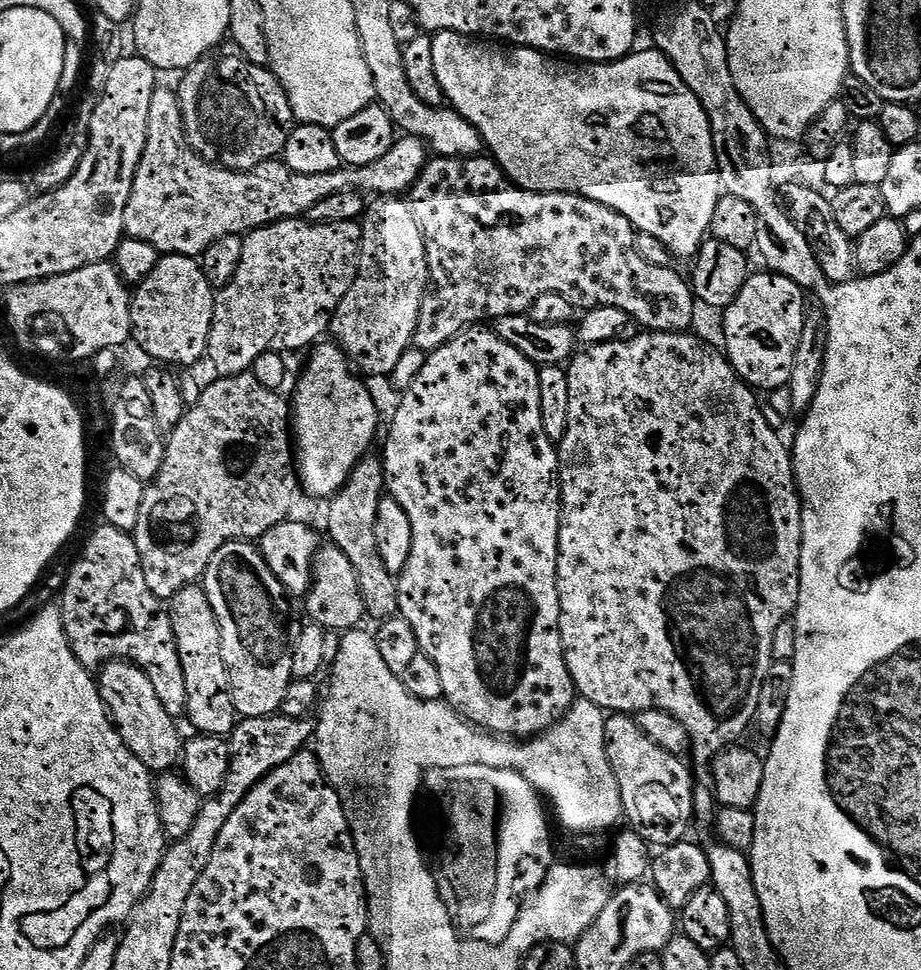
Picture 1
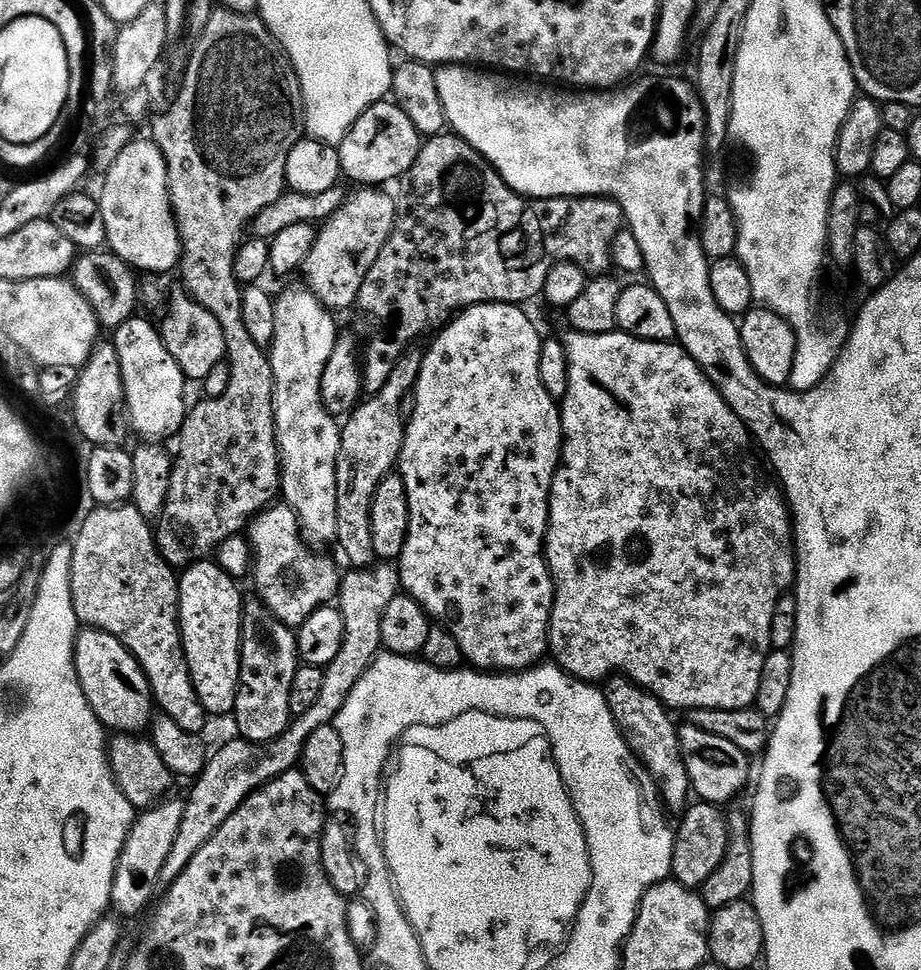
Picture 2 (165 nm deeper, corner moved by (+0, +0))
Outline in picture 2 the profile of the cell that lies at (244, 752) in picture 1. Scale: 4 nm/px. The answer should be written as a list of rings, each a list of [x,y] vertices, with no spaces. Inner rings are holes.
[[[388,562],[348,571],[350,572],[343,573],[338,597],[338,607],[344,616],[342,650],[338,650],[338,658],[334,658],[334,662],[330,662],[324,669],[322,691],[319,694],[318,702],[306,714],[295,717],[289,723],[287,730],[273,743],[273,749],[269,745],[235,738],[236,740],[222,744],[216,750],[219,756],[252,756],[252,776],[256,776],[256,780],[267,779],[268,774],[264,768],[268,766],[276,768],[275,773],[280,775],[293,771],[299,765],[308,738],[322,725],[332,724],[335,721],[342,706],[346,704],[350,690],[354,690],[354,686],[358,686],[362,674],[366,674],[368,667],[376,661],[376,657],[382,651],[380,643],[382,614],[386,614],[386,606],[390,606],[390,602],[401,591],[400,573]]]

